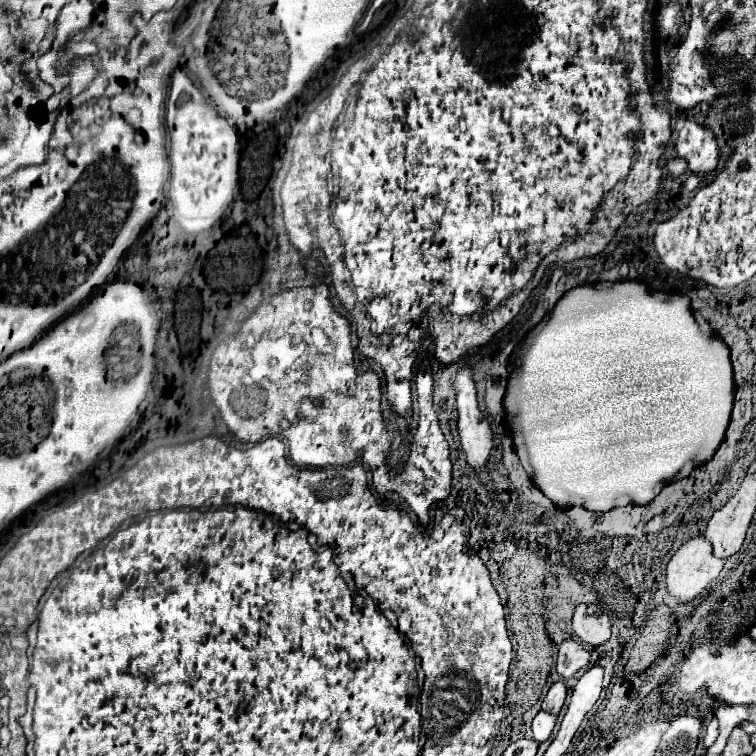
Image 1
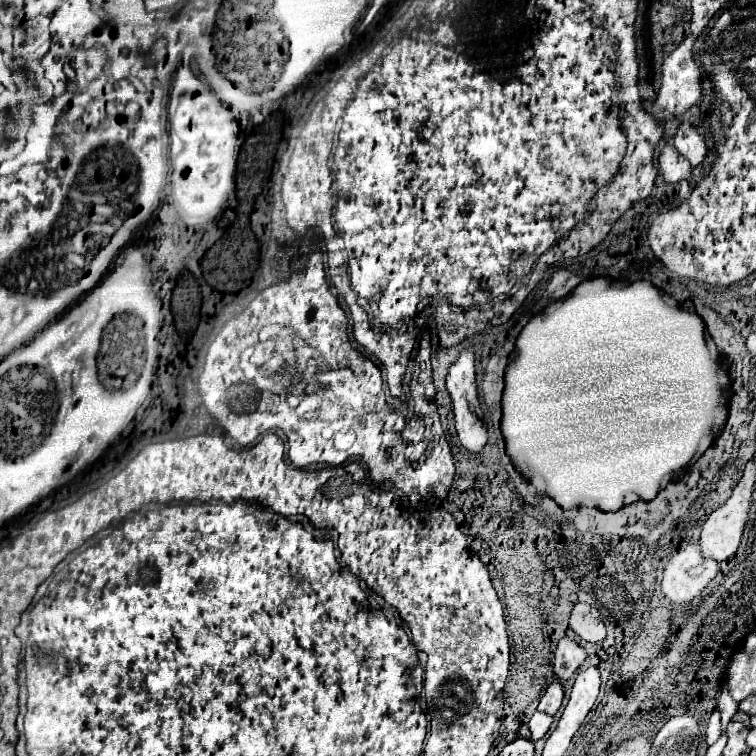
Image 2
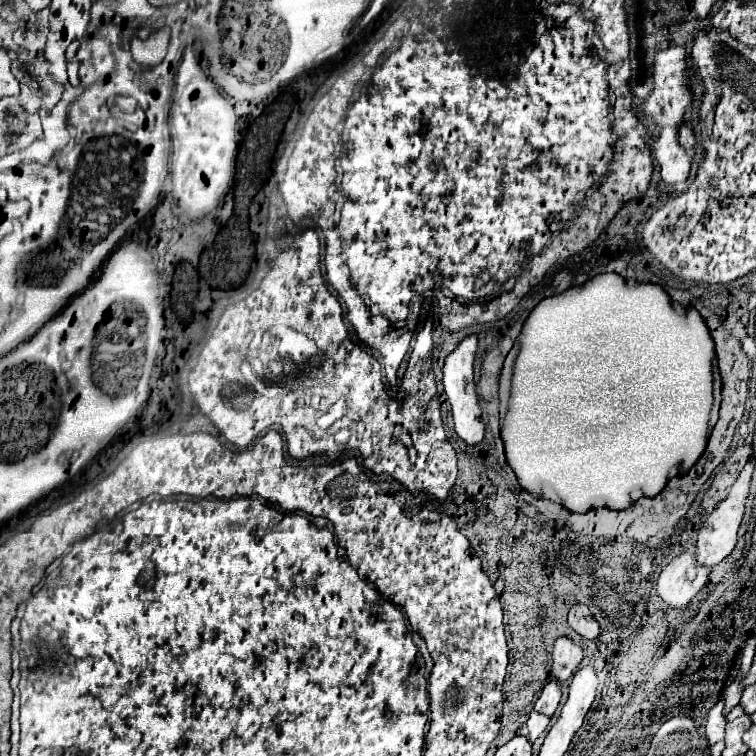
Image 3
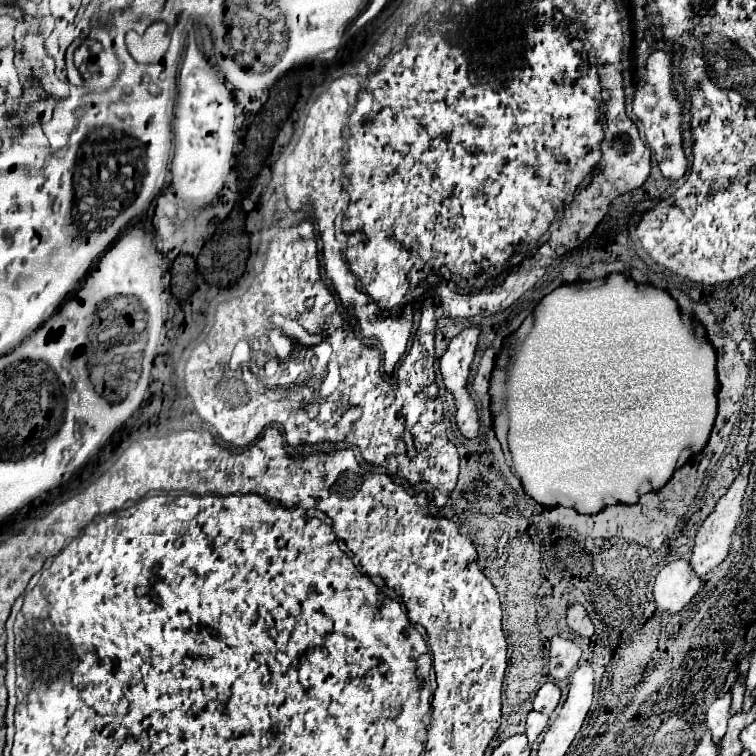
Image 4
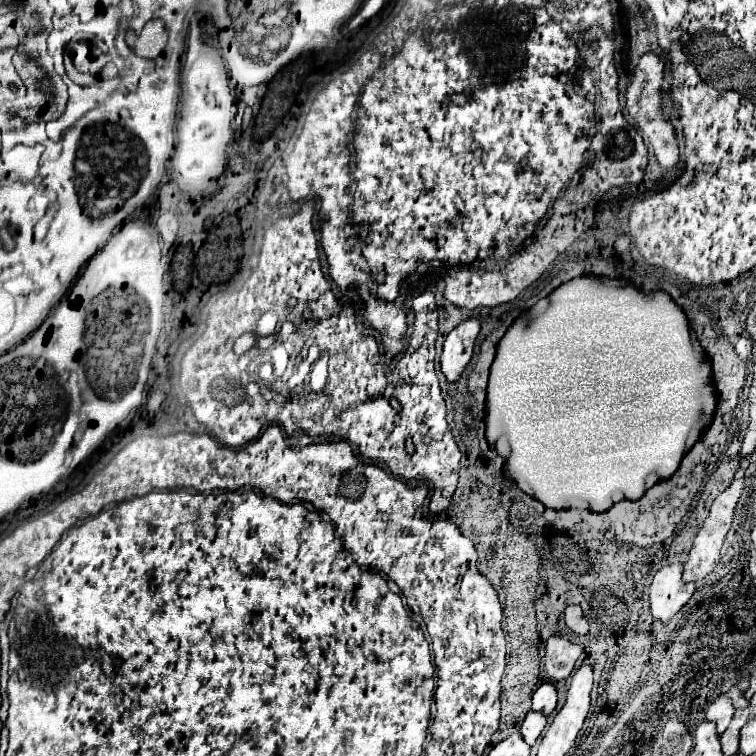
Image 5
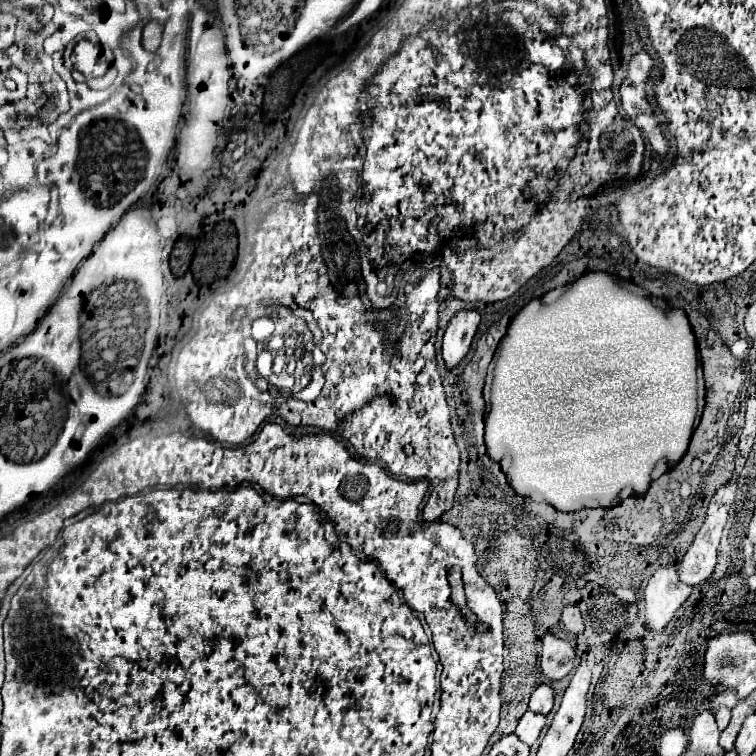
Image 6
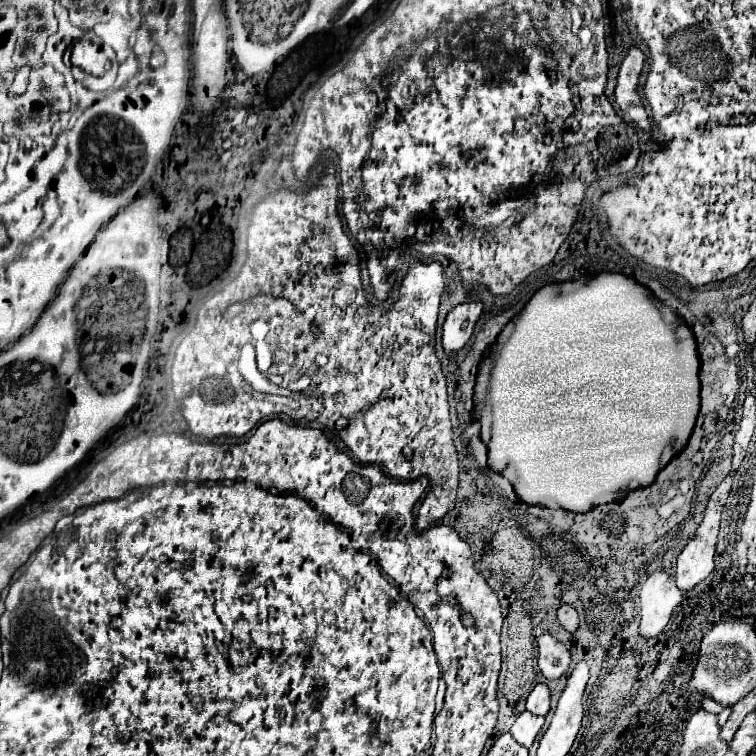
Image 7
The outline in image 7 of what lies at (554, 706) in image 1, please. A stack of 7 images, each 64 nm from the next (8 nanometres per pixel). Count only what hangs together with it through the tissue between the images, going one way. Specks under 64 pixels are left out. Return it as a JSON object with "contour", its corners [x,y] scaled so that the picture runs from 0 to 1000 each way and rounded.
{"contour":[[[712,905],[698,926],[696,926],[696,939],[704,942],[704,944],[712,944],[712,947],[722,947],[725,939],[728,939],[728,913],[722,905]]]}

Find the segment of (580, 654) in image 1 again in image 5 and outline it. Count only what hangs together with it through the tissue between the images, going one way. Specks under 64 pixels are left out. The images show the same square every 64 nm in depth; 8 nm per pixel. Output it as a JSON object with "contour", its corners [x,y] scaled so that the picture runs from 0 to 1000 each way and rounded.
{"contour":[[[728,841],[722,847],[722,870],[720,870],[720,886],[728,899],[743,899],[751,897],[759,886],[762,873],[767,870],[767,854],[743,844],[743,841]]]}

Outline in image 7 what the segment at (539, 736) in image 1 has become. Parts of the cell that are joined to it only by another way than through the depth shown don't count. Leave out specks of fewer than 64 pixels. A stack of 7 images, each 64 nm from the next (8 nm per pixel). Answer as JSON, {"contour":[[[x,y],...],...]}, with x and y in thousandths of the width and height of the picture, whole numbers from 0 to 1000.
{"contour":[[[690,942],[690,944],[683,950],[683,955],[677,958],[675,971],[685,979],[685,984],[701,989],[704,981],[706,981],[706,976],[709,976],[709,971],[712,971],[714,963],[717,963],[717,958],[720,958],[720,950],[717,950],[717,947],[709,947],[709,944],[704,944],[704,942]]]}

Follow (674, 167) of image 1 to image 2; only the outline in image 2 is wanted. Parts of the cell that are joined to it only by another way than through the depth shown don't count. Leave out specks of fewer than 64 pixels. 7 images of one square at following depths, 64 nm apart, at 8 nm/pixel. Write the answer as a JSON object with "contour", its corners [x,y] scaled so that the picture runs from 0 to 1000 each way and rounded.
{"contour":[[[881,190],[876,196],[870,217],[873,217],[873,225],[876,225],[881,241],[899,241],[899,238],[910,238],[915,233],[913,214],[902,204],[897,204],[889,190]]]}

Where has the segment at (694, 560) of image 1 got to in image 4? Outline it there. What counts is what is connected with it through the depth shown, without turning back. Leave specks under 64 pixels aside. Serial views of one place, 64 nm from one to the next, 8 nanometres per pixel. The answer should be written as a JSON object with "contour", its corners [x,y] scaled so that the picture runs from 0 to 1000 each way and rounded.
{"contour":[[[910,741],[881,746],[865,770],[865,796],[870,810],[889,815],[899,810],[926,778],[926,765],[913,754]]]}

